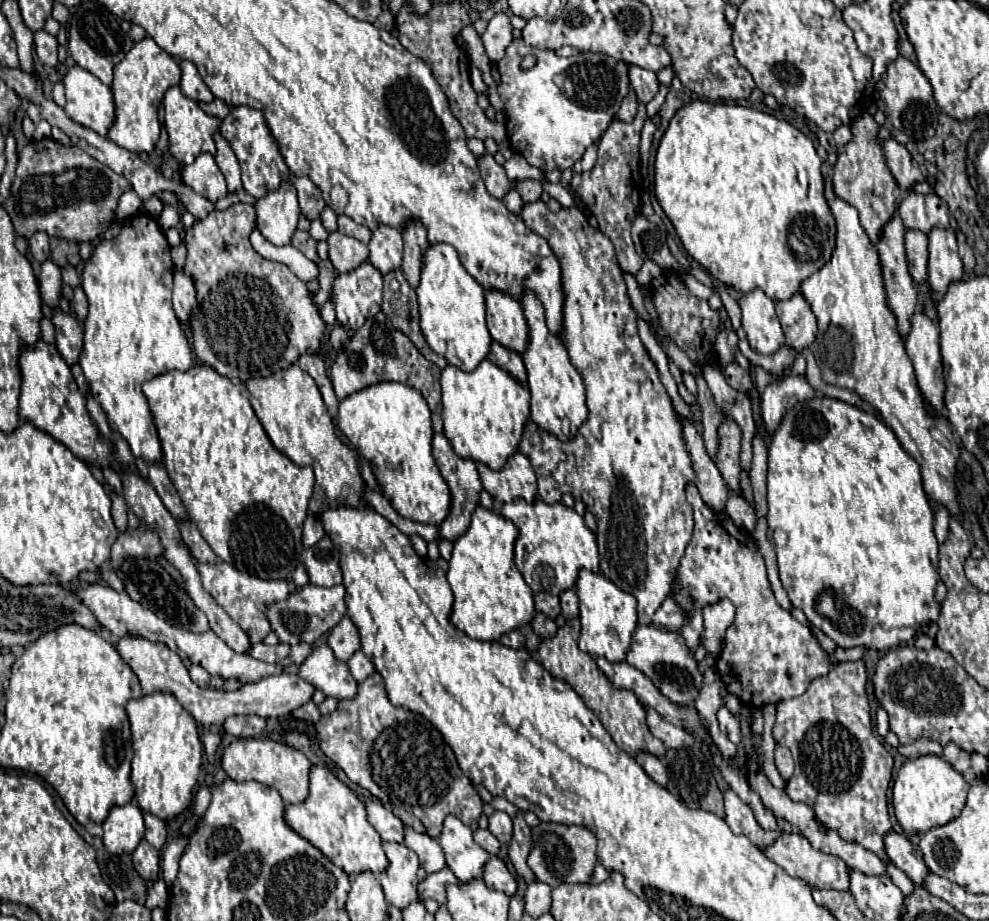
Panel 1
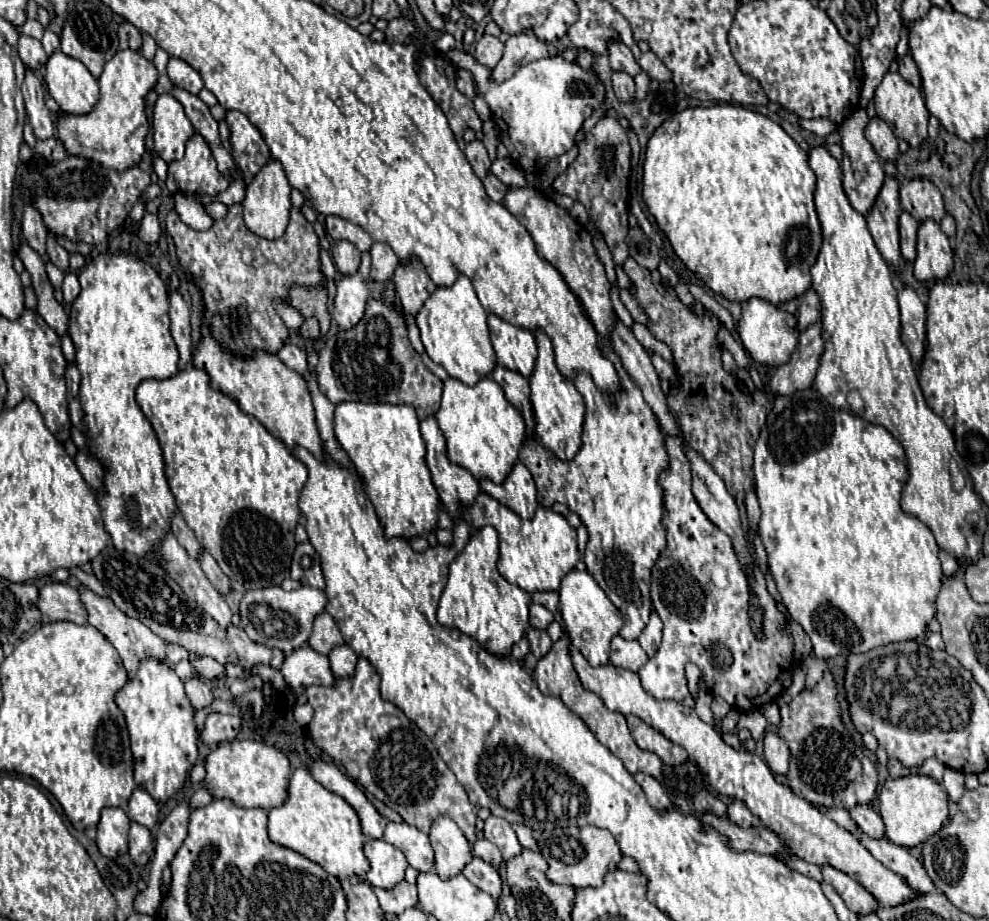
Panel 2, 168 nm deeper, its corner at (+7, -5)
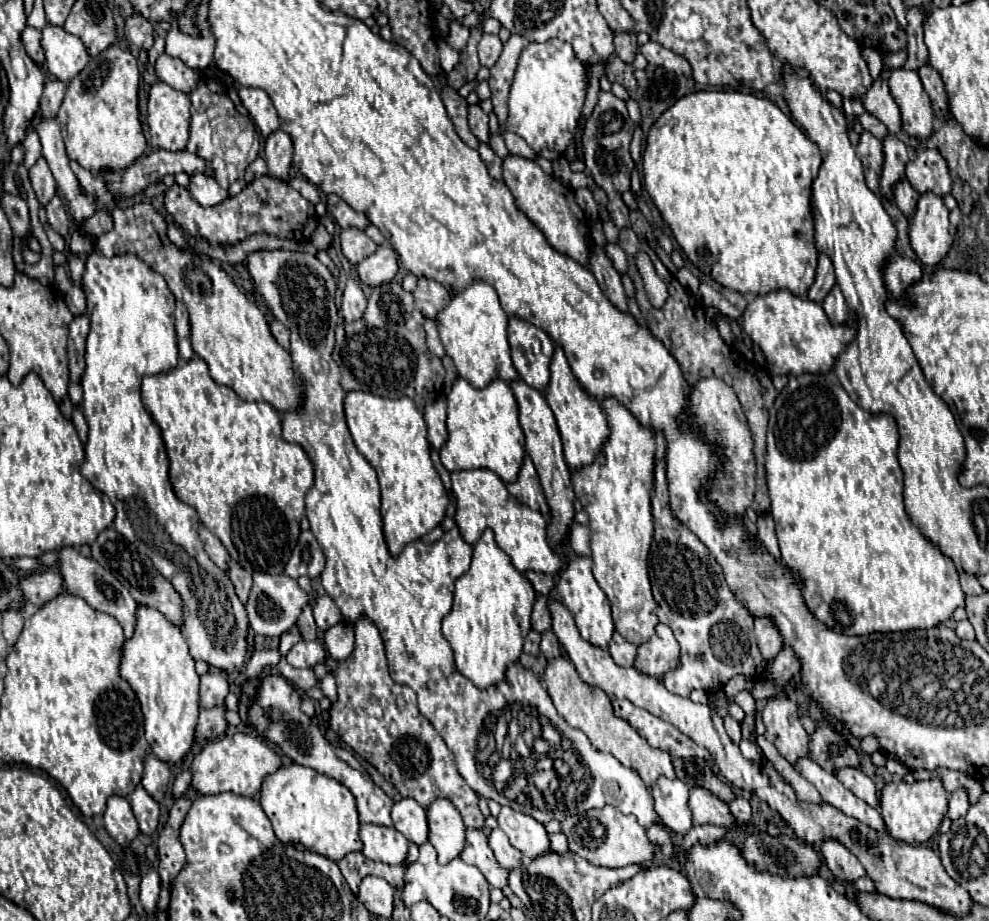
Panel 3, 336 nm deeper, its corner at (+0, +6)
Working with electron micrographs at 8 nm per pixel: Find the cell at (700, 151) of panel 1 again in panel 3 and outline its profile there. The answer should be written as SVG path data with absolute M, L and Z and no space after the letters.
M704 90L678 100L650 128L644 150L646 190L690 262L724 288L766 294L786 288L804 296L814 284L818 250L814 240L812 182L820 170L818 146L768 98L744 92Z

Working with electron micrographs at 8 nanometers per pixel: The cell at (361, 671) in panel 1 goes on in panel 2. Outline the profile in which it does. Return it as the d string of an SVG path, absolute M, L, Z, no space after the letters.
M339 645L333 647L329 657L329 665L335 677L351 677L355 673L355 665L357 665L357 653L349 647L349 645Z

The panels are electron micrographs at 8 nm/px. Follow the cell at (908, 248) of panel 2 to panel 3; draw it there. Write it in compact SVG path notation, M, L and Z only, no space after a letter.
M900 180L896 186L894 186L894 202L896 206L902 210L902 214L910 220L910 216L914 216L914 208L918 204L918 192L910 186L908 180Z

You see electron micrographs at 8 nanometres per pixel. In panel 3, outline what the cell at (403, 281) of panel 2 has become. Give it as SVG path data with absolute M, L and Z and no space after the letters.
M424 276L418 278L418 286L412 294L414 294L414 302L418 304L420 312L430 318L434 318L438 310L442 310L450 302L450 292L436 280L430 280Z

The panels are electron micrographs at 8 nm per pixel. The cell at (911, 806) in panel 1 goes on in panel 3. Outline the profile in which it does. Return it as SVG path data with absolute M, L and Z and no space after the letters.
M938 778L920 780L920 782L904 782L892 780L882 788L880 796L880 814L884 818L886 830L894 840L902 840L908 844L922 844L938 832L942 818L948 812L948 794L944 784Z

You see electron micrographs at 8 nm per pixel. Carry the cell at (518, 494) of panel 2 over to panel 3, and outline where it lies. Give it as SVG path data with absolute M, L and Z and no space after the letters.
M530 456L524 458L524 464L522 464L518 478L514 482L508 482L506 488L514 498L518 498L528 508L540 510L542 514L548 512L548 504L546 504L546 498L544 498L544 492L540 486L540 478L536 474L536 468L534 468Z

